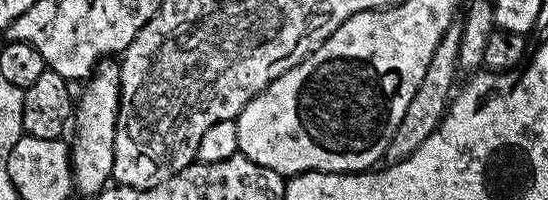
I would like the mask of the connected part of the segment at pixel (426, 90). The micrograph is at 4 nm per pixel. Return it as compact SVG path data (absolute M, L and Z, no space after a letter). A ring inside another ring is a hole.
M454 23L443 35L441 45L435 51L431 63L427 67L427 75L423 75L423 83L419 83L419 91L415 91L415 99L407 106L407 112L399 122L395 135L387 143L387 151L384 160L391 165L397 165L403 159L407 159L439 127L439 123L445 118L445 112L449 109L449 102L455 93L459 74L459 45L461 43L461 25Z

